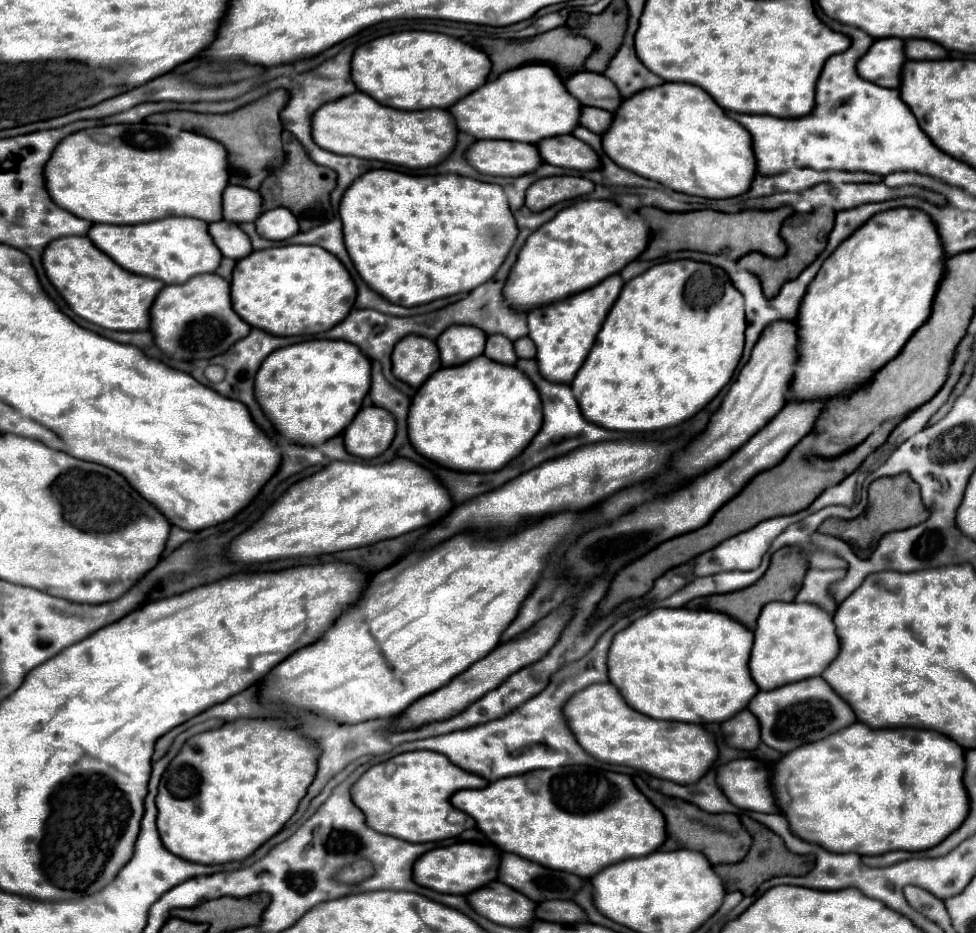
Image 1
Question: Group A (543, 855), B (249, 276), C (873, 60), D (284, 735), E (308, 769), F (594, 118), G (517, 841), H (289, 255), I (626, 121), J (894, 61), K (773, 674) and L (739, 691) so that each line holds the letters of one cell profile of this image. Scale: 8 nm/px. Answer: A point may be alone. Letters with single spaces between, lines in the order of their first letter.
A G
B H
C J
D E
F
I
K
L

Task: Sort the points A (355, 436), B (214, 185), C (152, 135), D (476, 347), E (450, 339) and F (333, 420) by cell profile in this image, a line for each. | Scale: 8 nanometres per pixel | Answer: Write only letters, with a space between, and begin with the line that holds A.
A
B C
D E
F

